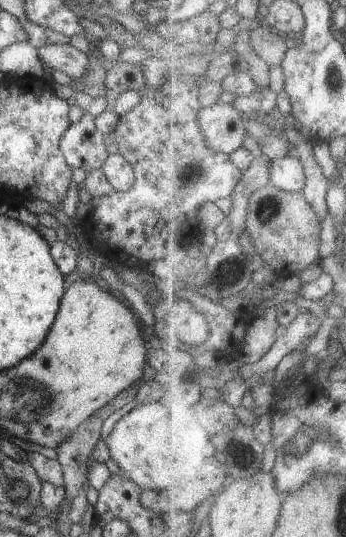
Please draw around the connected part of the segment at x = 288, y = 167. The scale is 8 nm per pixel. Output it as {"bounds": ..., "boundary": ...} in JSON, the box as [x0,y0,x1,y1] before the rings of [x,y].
{"bounds":[272,153,307,193],"boundary":[[[295,153],[275,159],[272,169],[272,184],[287,191],[302,193],[307,188],[307,168]]]}

